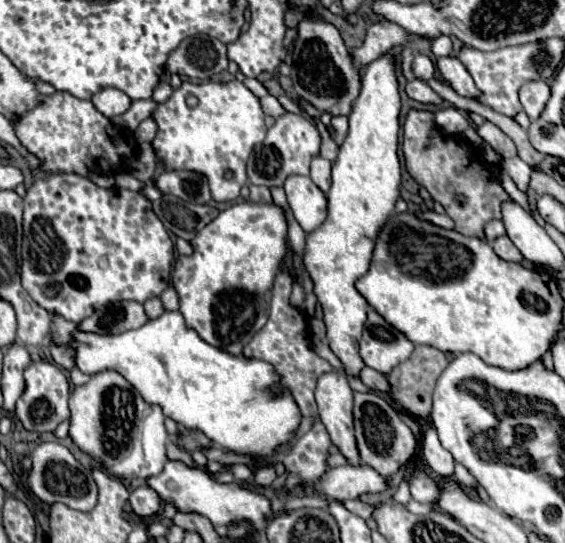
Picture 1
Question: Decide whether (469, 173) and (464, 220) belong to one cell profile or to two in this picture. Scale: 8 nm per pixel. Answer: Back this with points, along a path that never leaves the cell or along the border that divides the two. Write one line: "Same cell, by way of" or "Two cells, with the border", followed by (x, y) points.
Same cell, by way of (467, 211)

